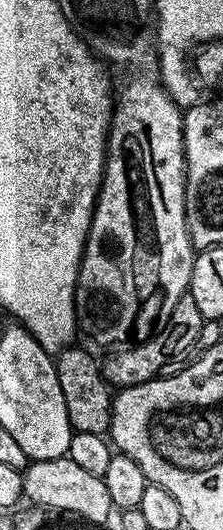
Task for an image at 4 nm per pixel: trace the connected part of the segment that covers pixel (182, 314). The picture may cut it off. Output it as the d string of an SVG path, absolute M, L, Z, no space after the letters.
M189 295L180 298L165 316L166 322L163 323L162 330L155 337L150 337L143 345L134 345L131 349L119 348L114 351L119 351L119 353L114 353L107 361L101 362L102 373L111 386L125 387L152 381L165 370L162 368L173 357L180 356L185 349L190 349L196 345L204 324L204 319L196 307L196 299L192 299Z

